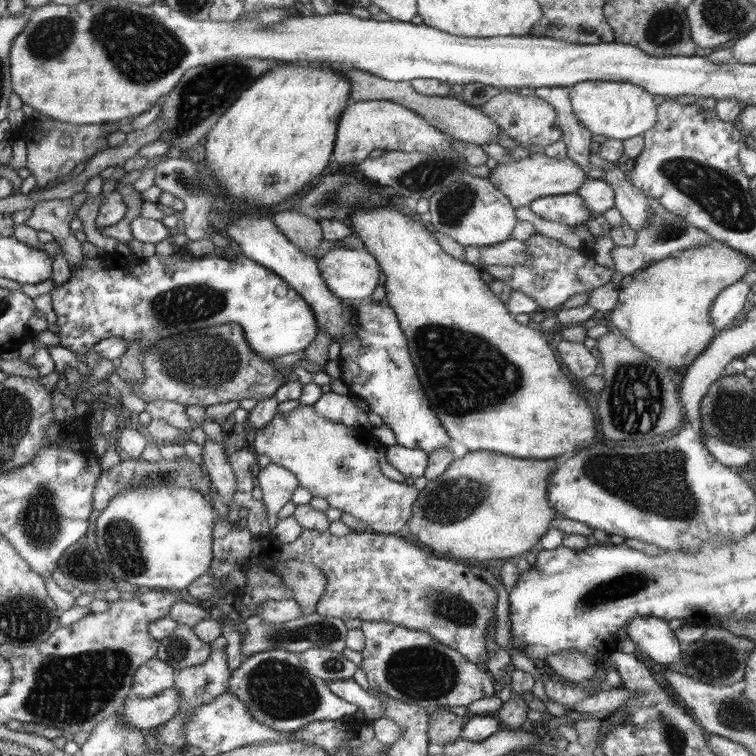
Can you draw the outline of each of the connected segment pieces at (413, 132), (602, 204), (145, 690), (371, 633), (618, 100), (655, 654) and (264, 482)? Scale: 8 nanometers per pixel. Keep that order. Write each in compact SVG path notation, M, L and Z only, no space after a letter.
M371 100L349 103L341 114L337 126L333 159L342 166L359 164L369 158L374 150L423 152L440 157L448 151L455 151L449 143L450 136L418 116L413 109L390 100Z
M589 177L578 187L577 192L586 203L586 206L596 215L603 214L606 210L615 207L615 190L604 179Z
M158 657L145 662L133 676L132 689L138 699L159 696L168 688L173 688L176 670Z
M382 620L362 621L360 630L365 634L360 668L371 688L385 692L392 699L431 710L439 705L468 707L496 692L496 681L485 667L480 669L468 657L438 642L430 633Z
M590 80L570 87L569 97L574 114L593 135L602 134L602 136L606 136L608 139L623 141L644 135L646 131L649 131L650 128L657 124L658 106L656 105L656 102L654 102L654 94L649 90L642 88L641 85L625 83L622 81Z
M637 616L625 627L637 650L650 656L650 660L669 665L680 658L682 642L668 621L653 616Z
M269 463L256 469L256 484L263 492L262 503L267 510L267 523L272 530L278 521L278 513L291 501L298 479L283 466Z

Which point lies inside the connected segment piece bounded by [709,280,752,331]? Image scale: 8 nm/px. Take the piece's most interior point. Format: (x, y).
(730, 301)

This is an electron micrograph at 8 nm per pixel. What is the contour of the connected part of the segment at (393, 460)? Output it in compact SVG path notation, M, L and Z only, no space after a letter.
M398 443L386 447L387 462L405 477L418 478L425 473L428 453L420 449L406 448Z

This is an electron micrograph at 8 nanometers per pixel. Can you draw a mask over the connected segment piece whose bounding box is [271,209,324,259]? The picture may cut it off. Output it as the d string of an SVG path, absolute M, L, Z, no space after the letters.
M294 209L274 213L271 218L278 230L284 233L285 237L292 241L301 252L316 259L318 248L324 238L320 221L312 220Z

